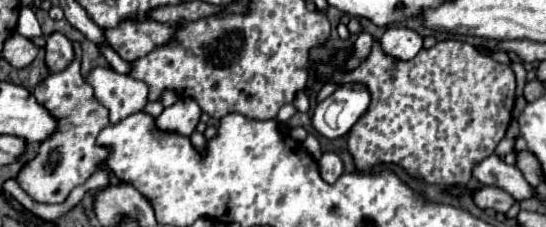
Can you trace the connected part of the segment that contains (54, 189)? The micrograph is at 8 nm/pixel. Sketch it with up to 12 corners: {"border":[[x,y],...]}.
{"border":[[73,63],[35,99],[59,119],[17,179],[39,203],[63,203],[109,153],[107,111]]}

